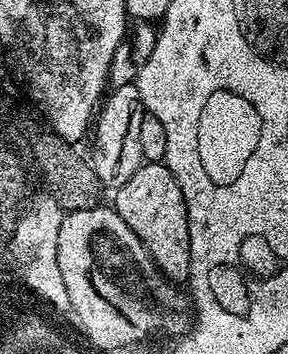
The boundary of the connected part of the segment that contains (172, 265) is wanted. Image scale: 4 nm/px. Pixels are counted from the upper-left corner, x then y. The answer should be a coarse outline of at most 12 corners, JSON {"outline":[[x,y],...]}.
{"outline":[[163,163],[115,190],[162,277],[189,280],[187,203]]}

